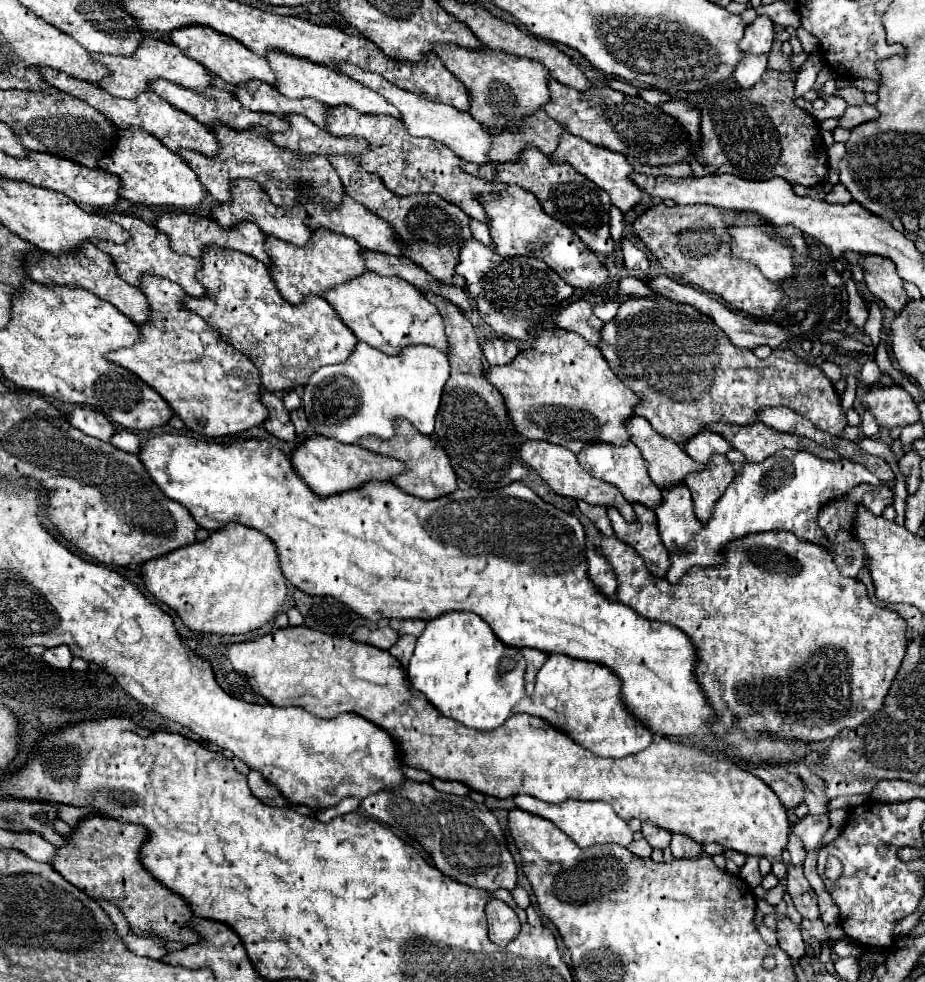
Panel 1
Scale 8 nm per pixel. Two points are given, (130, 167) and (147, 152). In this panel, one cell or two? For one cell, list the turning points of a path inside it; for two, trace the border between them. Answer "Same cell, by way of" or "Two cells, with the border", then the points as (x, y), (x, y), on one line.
Same cell, by way of (130, 165)

